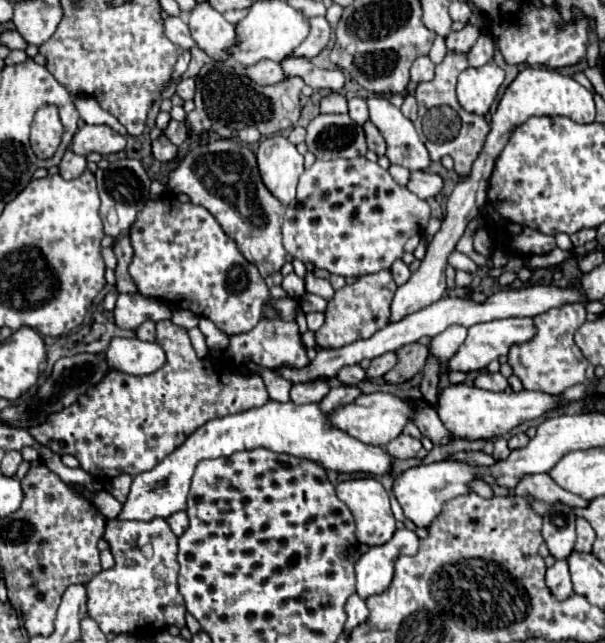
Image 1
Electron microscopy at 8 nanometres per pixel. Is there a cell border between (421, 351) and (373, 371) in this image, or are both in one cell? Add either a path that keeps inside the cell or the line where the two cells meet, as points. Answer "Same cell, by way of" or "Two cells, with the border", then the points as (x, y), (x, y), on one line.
Two cells, with the border (383, 377), (386, 375), (386, 372), (389, 372), (398, 363), (397, 351)

